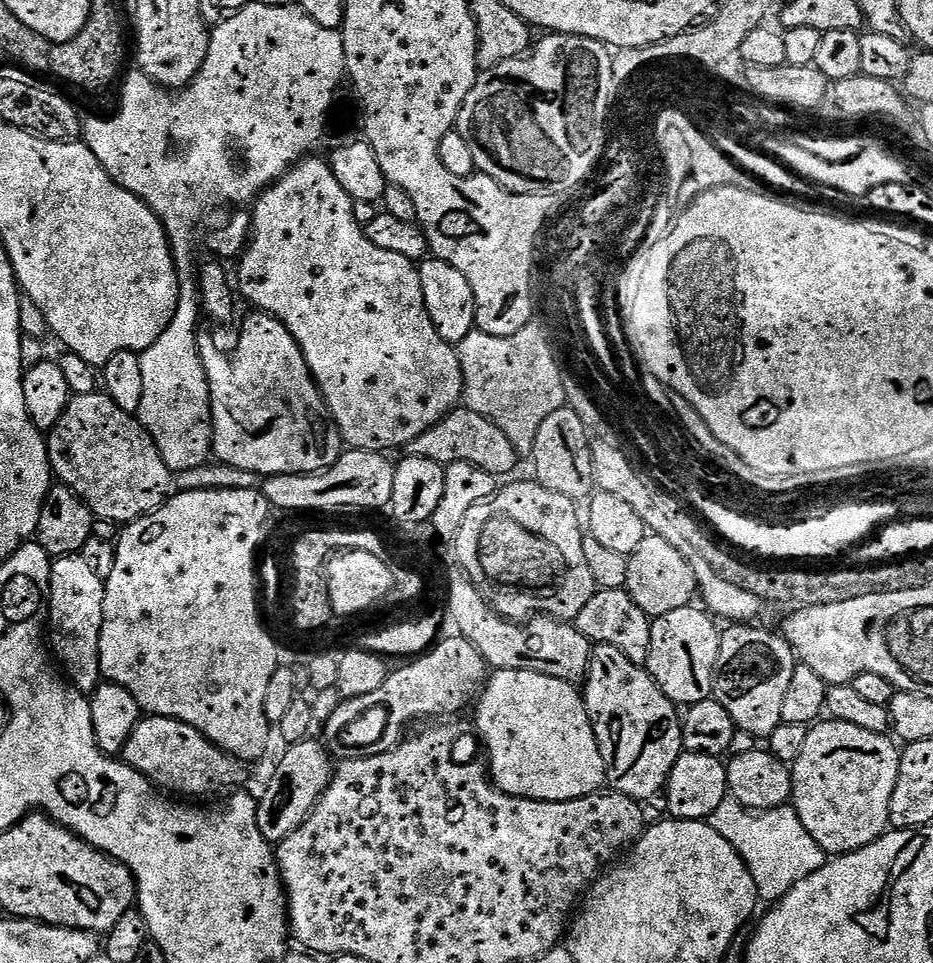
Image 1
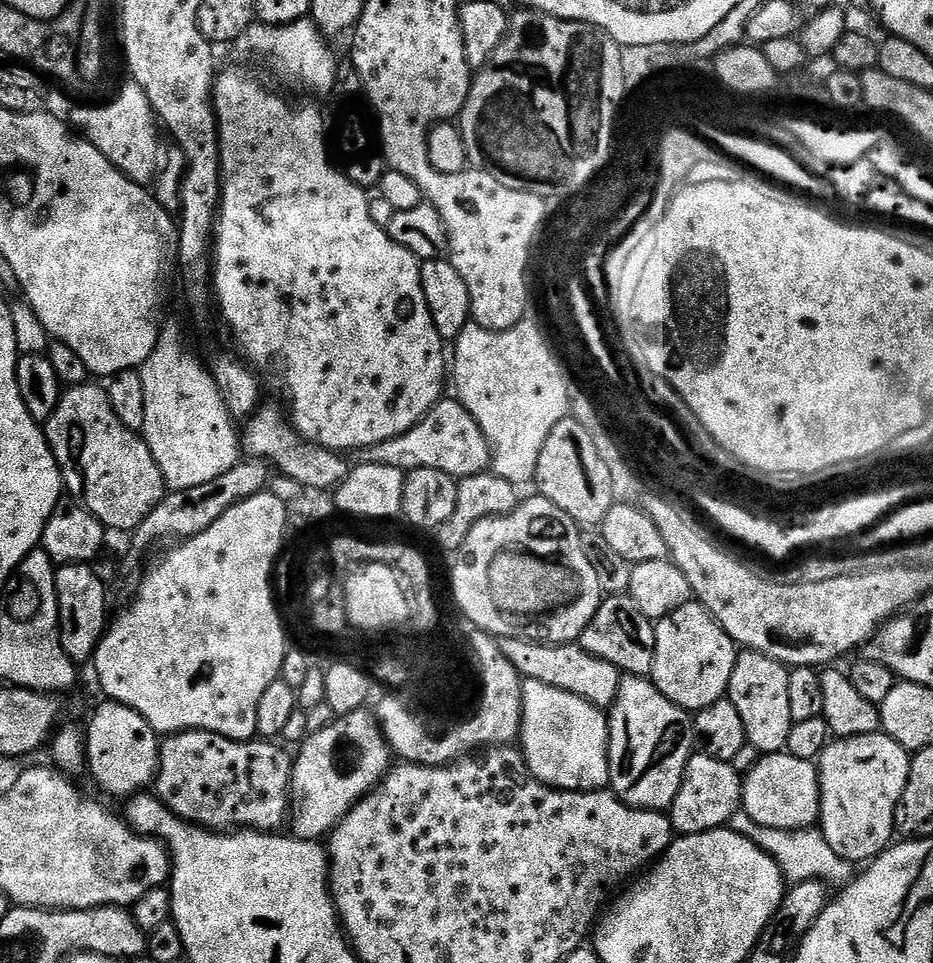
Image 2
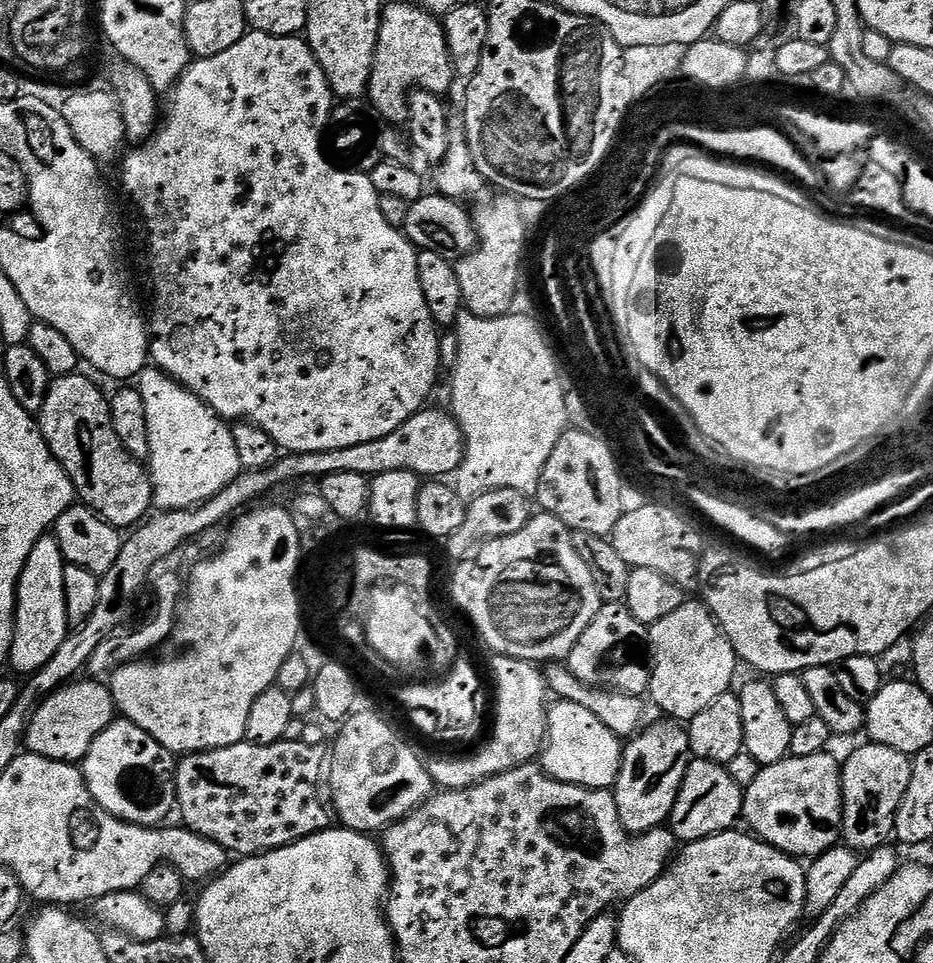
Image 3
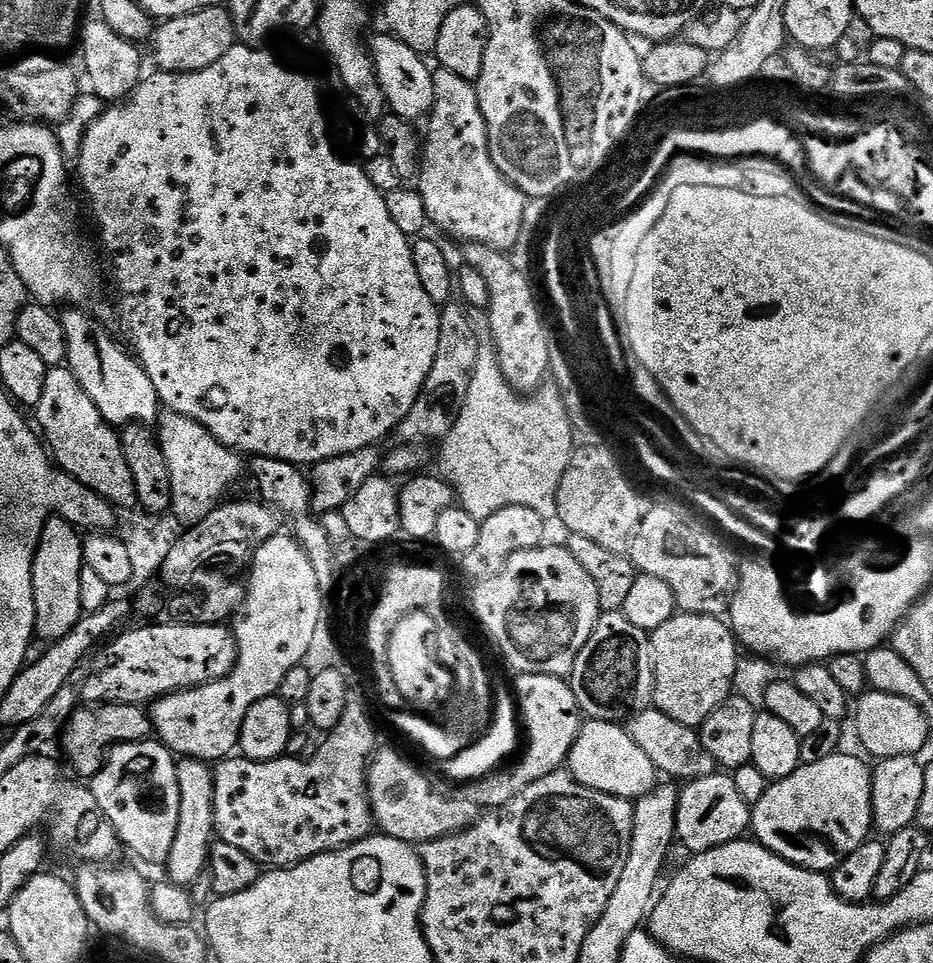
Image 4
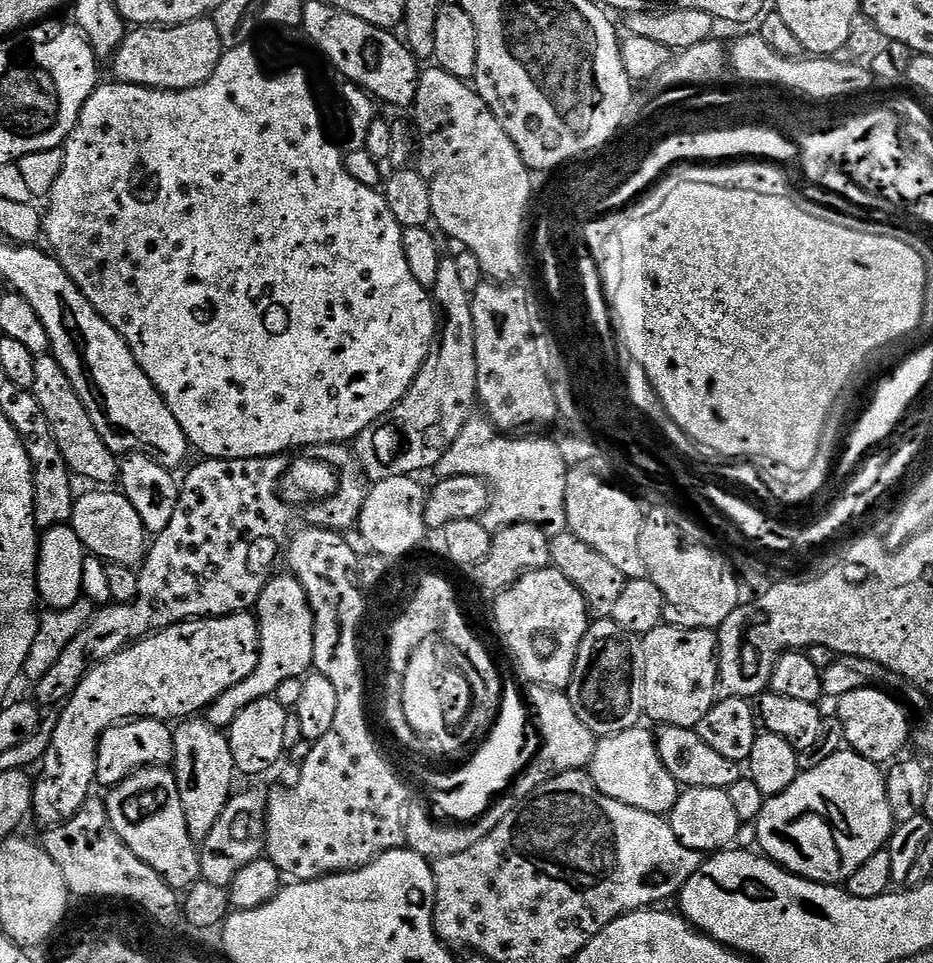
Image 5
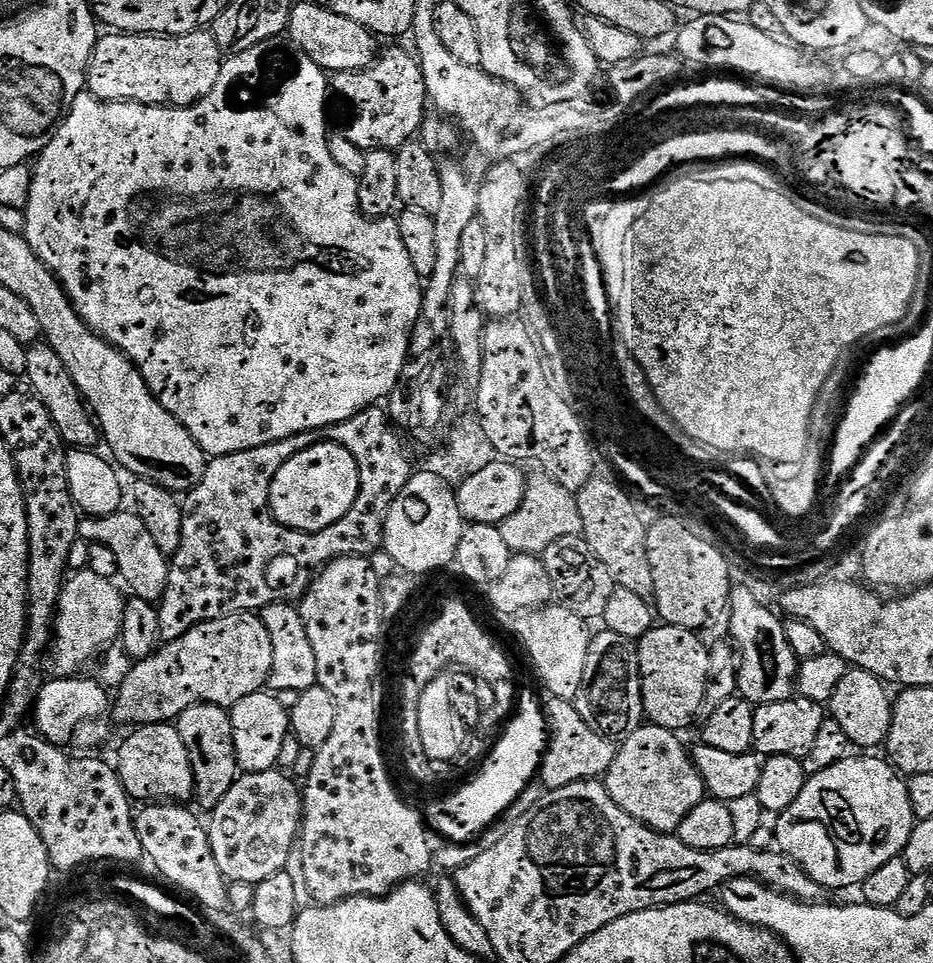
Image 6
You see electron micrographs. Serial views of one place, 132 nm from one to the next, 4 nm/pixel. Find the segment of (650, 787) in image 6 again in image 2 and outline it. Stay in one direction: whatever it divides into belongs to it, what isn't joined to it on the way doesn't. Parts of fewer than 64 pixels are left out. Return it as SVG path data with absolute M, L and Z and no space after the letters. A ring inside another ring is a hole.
M524 680L521 686L522 692L522 714L520 734L518 737L518 748L522 753L524 761L528 763L528 771L532 773L535 780L548 784L551 788L563 788L565 792L595 792L603 789L608 784L608 717L599 708L595 708L590 702L578 698L574 694L566 694L566 690L558 690L554 686L546 686L546 682L534 682Z

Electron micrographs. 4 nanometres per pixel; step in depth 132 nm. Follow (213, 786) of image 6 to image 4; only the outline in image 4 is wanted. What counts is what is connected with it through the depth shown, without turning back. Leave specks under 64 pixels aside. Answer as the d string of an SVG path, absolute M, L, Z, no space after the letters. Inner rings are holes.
M184 758L176 765L178 774L178 830L174 833L174 844L170 846L168 863L166 865L166 878L171 884L177 884L183 888L191 889L192 883L199 876L205 875L210 845L214 840L214 806L212 805L212 768L203 760Z

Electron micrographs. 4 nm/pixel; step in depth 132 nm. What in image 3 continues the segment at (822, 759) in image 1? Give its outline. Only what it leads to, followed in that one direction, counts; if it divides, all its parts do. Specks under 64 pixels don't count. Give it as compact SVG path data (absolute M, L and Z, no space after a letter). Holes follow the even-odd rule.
M871 742L864 745L842 764L842 794L844 795L844 826L842 840L857 853L867 854L885 847L893 839L896 815L902 798L910 786L912 761L890 746Z

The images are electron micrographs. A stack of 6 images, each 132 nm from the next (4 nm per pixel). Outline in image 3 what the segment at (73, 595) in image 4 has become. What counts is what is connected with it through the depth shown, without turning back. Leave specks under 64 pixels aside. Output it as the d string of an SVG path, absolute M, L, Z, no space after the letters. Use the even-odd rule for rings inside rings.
M52 534L40 539L34 550L30 550L30 558L26 558L20 584L16 588L16 630L10 657L11 667L16 667L20 672L35 674L42 671L50 658L58 654L58 646L62 646L70 634L64 589L65 567L60 541Z

